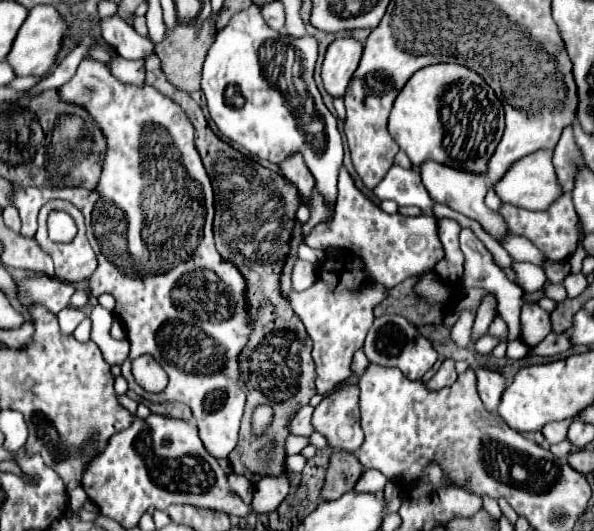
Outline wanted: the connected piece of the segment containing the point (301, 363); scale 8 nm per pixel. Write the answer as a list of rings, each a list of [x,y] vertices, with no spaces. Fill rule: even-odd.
[[[150,53],[144,57],[146,67],[146,83],[154,85],[158,91],[162,91],[166,97],[170,97],[174,103],[178,103],[184,113],[190,117],[194,129],[196,129],[196,149],[202,157],[202,163],[210,175],[212,187],[214,187],[214,205],[216,205],[216,219],[214,219],[214,239],[218,253],[234,263],[242,277],[246,279],[246,298],[250,304],[249,323],[250,337],[246,347],[240,353],[240,387],[246,393],[246,408],[241,420],[240,441],[234,447],[234,451],[228,455],[232,463],[232,471],[238,475],[244,475],[250,479],[250,483],[258,483],[258,479],[266,475],[278,476],[288,474],[285,465],[286,437],[290,435],[290,421],[300,411],[300,407],[308,405],[310,399],[316,395],[316,367],[312,361],[312,343],[310,337],[298,319],[298,315],[288,305],[286,297],[282,295],[280,287],[280,275],[282,267],[288,255],[282,253],[282,247],[290,247],[290,237],[284,239],[282,233],[288,235],[294,231],[296,223],[296,209],[302,205],[292,191],[292,187],[278,187],[278,185],[292,185],[286,177],[280,173],[274,173],[260,163],[254,163],[244,153],[232,149],[228,143],[224,143],[208,125],[200,105],[188,95],[176,89],[168,79],[164,77],[160,69],[158,55]],[[240,191],[246,191],[246,199],[250,203],[250,209],[240,211]],[[258,405],[268,405],[274,415],[272,423],[262,435],[252,433],[252,413]],[[266,437],[276,439],[276,459],[274,463],[260,463],[258,461],[258,447],[266,443]]]

